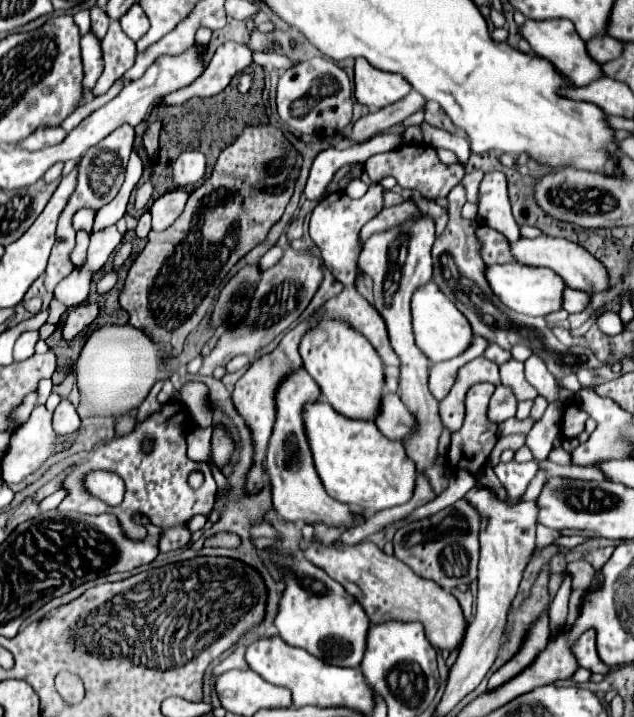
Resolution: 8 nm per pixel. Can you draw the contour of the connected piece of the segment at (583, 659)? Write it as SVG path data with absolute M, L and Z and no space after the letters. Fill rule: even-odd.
M587 630L575 644L573 648L575 656L577 656L577 662L579 666L583 668L589 668L591 672L599 672L599 674L607 674L611 668L607 664L601 662L601 658L597 656L597 650L595 650L595 630Z

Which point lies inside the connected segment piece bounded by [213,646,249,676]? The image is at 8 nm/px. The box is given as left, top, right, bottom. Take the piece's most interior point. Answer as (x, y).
(237, 660)

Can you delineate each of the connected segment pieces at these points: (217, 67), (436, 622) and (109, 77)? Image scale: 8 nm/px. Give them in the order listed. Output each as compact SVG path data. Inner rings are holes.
M219 46L213 54L209 66L201 74L201 80L195 80L191 86L165 96L161 102L165 106L183 104L193 96L215 96L225 90L231 78L251 64L251 50L247 46Z
M361 542L355 546L321 546L321 544L305 544L305 556L315 566L323 568L333 580L341 582L349 594L353 594L359 604L365 608L371 624L385 624L391 620L397 622L421 622L425 628L427 640L437 650L457 650L465 642L467 620L463 618L463 610L457 598L435 584L433 580L417 576L409 566L405 566L395 556L387 556L371 542Z
M113 20L109 24L107 34L101 40L101 48L103 48L105 70L93 88L93 92L97 96L105 94L111 88L111 84L115 80L119 80L125 74L125 70L129 70L133 66L135 52L137 52L135 42L129 36L125 36L125 32L119 26L119 20Z

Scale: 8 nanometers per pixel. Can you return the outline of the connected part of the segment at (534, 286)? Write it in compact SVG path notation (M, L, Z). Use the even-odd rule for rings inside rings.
M513 262L513 264L501 264L497 268L487 268L485 274L487 274L487 280L489 280L493 292L499 296L499 300L507 308L511 308L519 314L547 316L547 314L563 310L563 292L567 288L567 284L561 276L557 276L549 268L533 268L533 266Z

